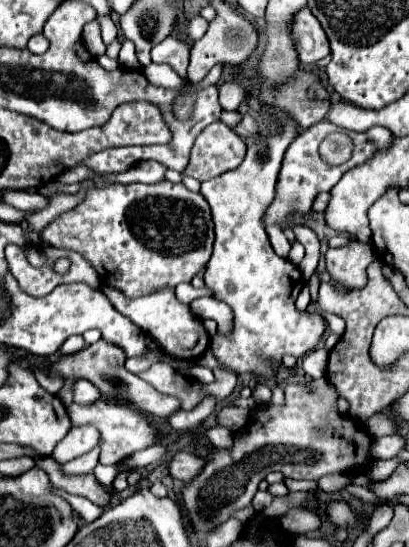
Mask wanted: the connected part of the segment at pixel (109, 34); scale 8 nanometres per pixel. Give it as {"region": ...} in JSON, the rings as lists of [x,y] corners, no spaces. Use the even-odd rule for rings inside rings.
{"region":[[[97,16],[97,22],[101,26],[101,36],[105,44],[111,44],[117,38],[117,26],[113,24],[113,20],[109,16]]]}

